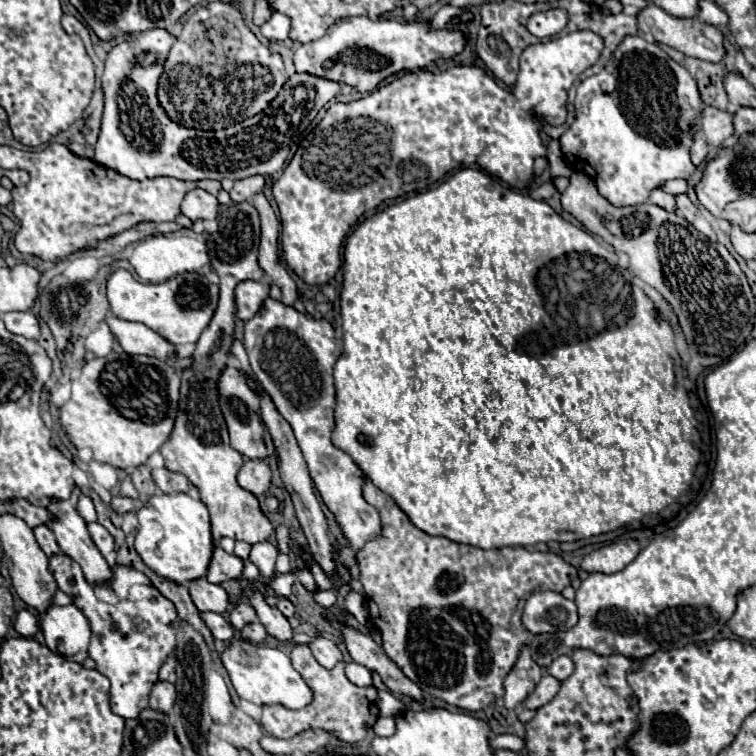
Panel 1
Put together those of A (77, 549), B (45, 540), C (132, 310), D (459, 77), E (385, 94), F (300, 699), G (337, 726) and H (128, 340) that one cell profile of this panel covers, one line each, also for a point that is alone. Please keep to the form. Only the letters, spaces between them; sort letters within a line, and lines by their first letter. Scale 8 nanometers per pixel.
A
B
C
D E
F
G
H

